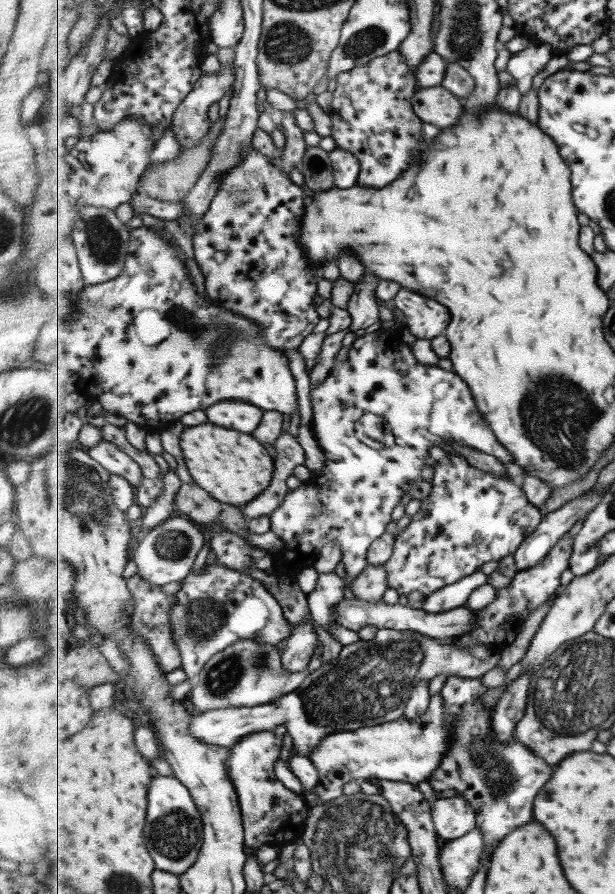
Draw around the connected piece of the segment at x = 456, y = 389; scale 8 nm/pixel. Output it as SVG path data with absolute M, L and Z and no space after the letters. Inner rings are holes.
M377 330L364 334L352 344L349 358L337 362L332 373L315 389L312 389L312 425L317 440L325 451L327 466L320 476L310 479L297 489L289 490L281 506L272 512L271 531L284 543L283 550L309 553L311 561L297 563L301 568L312 564L322 548L329 542L335 542L343 551L342 564L347 572L346 585L348 597L352 582L366 569L369 547L387 532L387 526L393 520L393 508L401 502L415 481L421 479L423 466L430 459L429 450L433 446L458 442L474 448L475 451L491 454L501 463L515 463L513 454L499 442L493 428L487 424L479 412L474 394L464 378L454 370L445 370L438 365L425 365L417 360L409 344L402 342L402 332L397 330ZM363 414L379 414L390 428L395 446L375 450L361 442L355 436L355 424Z

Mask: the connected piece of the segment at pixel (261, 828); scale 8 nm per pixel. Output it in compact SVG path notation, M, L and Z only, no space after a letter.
M282 724L275 730L244 736L237 744L231 746L228 773L235 783L241 802L246 829L246 848L249 851L256 851L265 844L281 848L304 836L306 820L310 816L311 807L307 805L303 794L287 788L278 779L275 770L285 732L288 732L288 728L286 724Z

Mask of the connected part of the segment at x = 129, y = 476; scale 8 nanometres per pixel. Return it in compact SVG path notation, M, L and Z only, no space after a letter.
M101 441L88 451L91 458L97 460L112 474L123 476L134 487L138 487L142 483L141 466L113 442Z

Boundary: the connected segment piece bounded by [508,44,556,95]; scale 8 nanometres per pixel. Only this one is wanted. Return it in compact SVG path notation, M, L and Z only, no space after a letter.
M533 44L531 48L513 55L508 71L516 78L516 85L522 95L526 95L533 86L533 78L539 74L547 62L555 56L555 51L547 44Z

